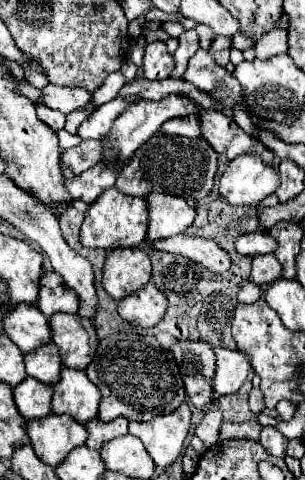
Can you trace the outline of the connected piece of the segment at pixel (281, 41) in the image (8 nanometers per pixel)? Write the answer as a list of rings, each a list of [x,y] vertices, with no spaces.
[[[272,29],[268,31],[262,39],[256,41],[254,49],[256,49],[256,57],[260,59],[270,59],[272,55],[280,55],[280,53],[288,53],[288,33],[286,29]]]

